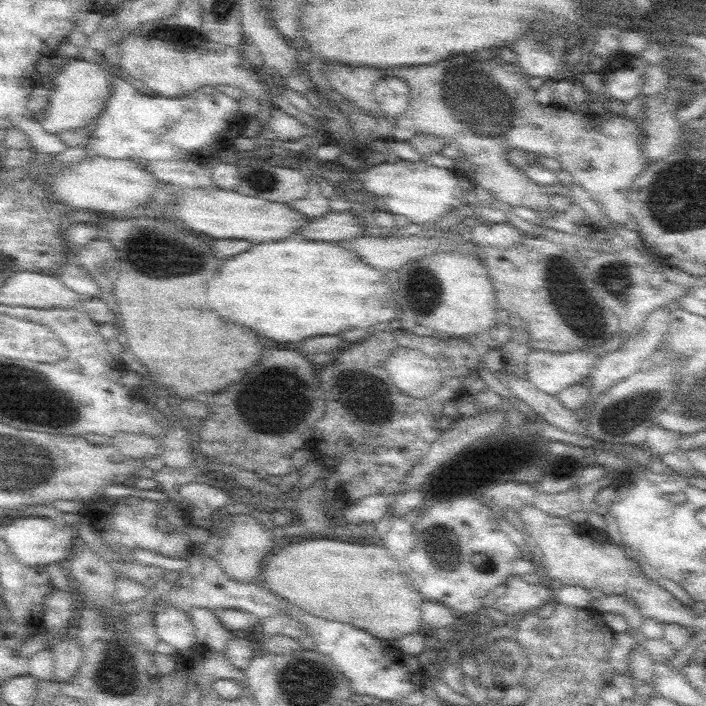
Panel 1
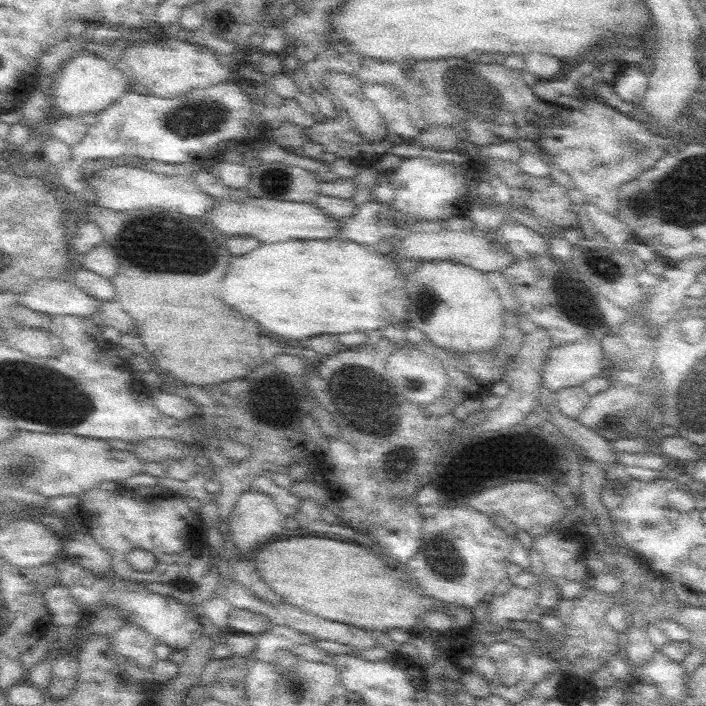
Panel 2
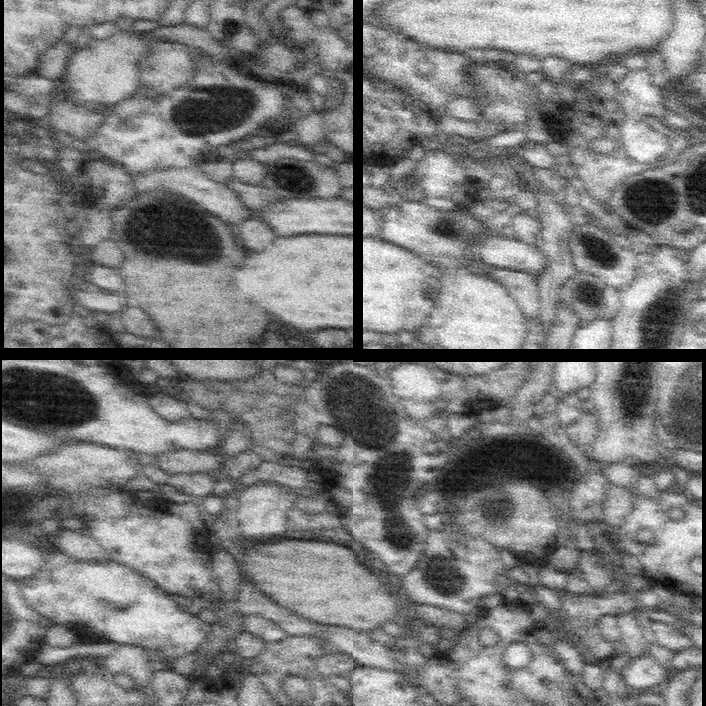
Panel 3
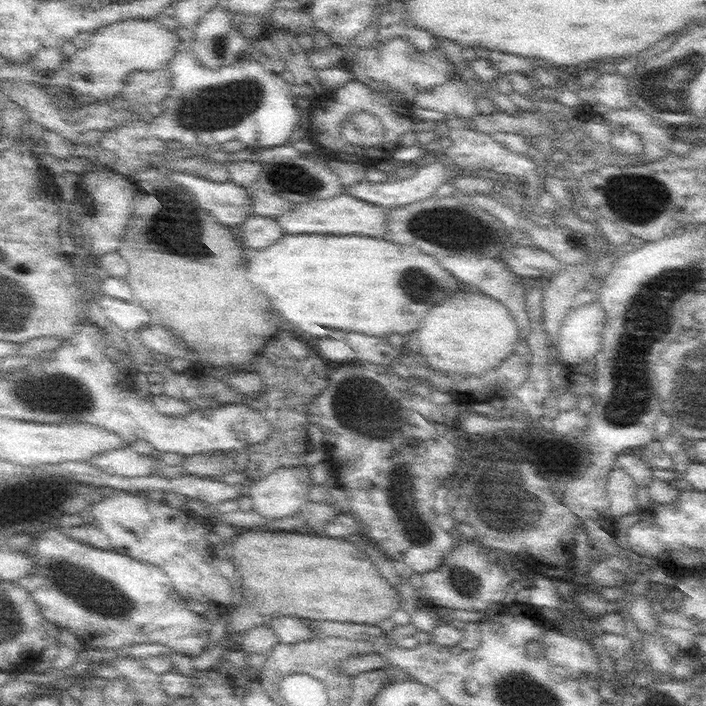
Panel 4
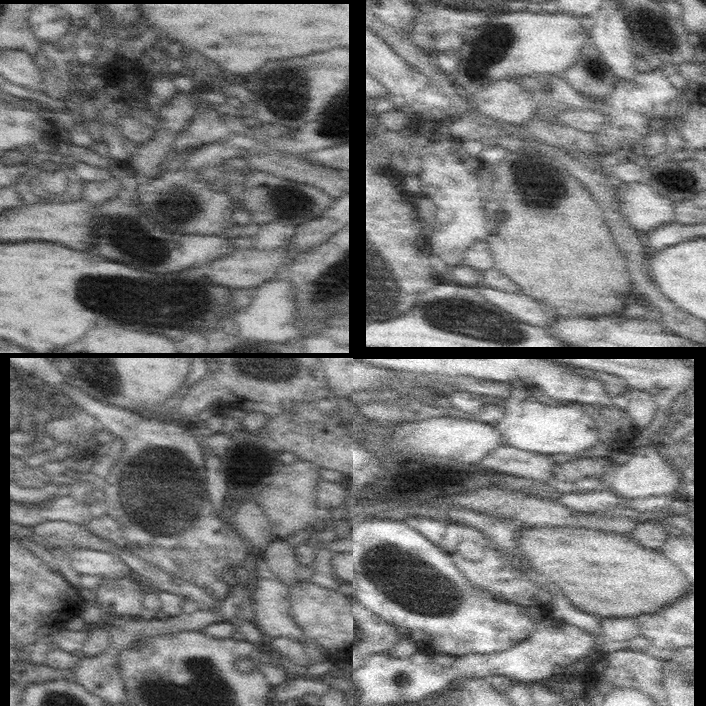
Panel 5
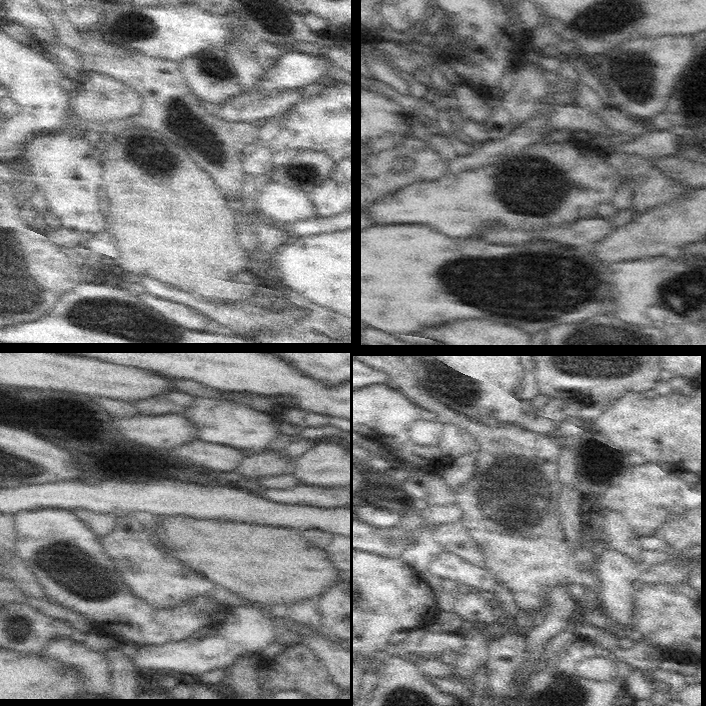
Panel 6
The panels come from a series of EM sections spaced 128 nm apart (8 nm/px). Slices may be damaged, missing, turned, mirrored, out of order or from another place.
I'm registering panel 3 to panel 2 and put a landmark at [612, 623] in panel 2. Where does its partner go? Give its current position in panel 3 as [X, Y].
[607, 631]

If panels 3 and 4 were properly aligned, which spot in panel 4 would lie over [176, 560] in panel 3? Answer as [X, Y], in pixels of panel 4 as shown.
[183, 558]

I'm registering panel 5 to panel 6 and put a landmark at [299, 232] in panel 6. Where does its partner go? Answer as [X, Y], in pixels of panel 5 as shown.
[679, 241]

